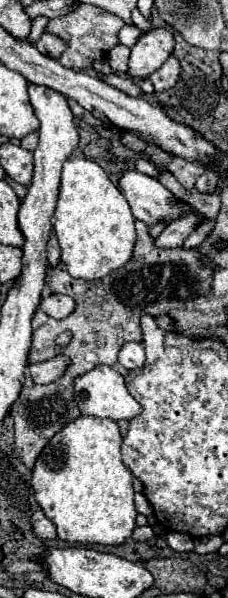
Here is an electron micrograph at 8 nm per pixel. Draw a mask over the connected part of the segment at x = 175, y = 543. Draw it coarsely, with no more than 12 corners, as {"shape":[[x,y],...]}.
{"shape":[[177,531],[167,533],[175,551],[193,551],[193,539]]}

